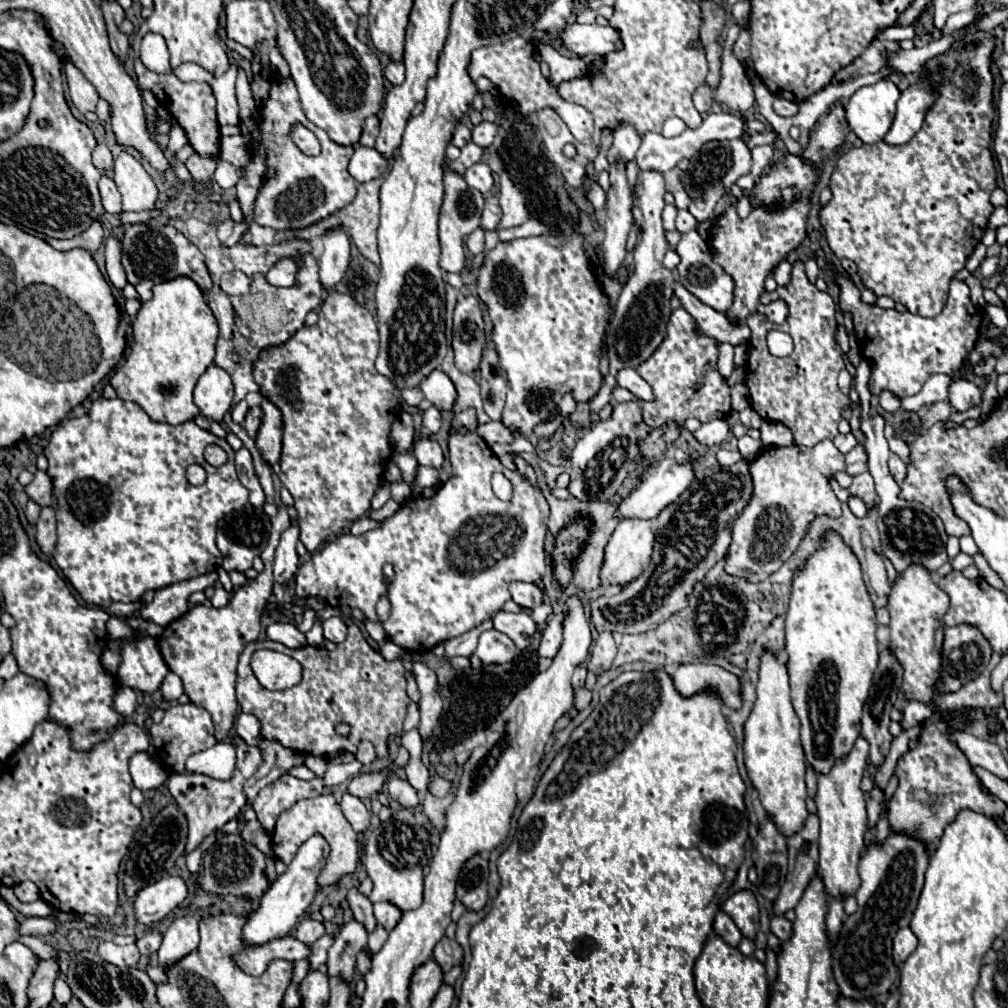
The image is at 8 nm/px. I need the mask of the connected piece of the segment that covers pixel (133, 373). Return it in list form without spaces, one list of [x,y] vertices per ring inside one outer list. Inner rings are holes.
[[[174,278],[172,282],[162,282],[160,286],[154,286],[152,292],[154,292],[152,300],[144,302],[140,312],[132,320],[134,344],[130,346],[130,354],[124,360],[124,366],[120,366],[110,378],[110,384],[116,390],[118,398],[136,402],[150,416],[150,420],[182,424],[200,414],[198,406],[192,400],[192,390],[198,378],[204,374],[204,370],[214,362],[218,326],[212,310],[204,302],[202,290],[190,278]]]

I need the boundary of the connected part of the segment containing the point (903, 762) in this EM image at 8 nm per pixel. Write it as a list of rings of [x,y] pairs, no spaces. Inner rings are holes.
[[[974,708],[950,710],[950,712],[934,710],[934,714],[922,722],[922,734],[918,738],[918,746],[902,754],[894,770],[894,774],[898,776],[898,788],[888,806],[890,828],[894,834],[906,834],[910,838],[924,842],[928,854],[932,854],[938,848],[942,832],[946,830],[948,824],[956,820],[960,810],[968,808],[992,820],[1002,820],[1006,810],[1006,804],[998,796],[984,790],[982,782],[974,774],[974,768],[964,756],[964,752],[946,736],[950,724],[944,718],[956,714],[958,718],[968,720],[972,710]]]

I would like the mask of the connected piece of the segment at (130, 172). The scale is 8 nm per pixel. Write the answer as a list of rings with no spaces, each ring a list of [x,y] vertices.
[[[128,152],[114,160],[114,182],[122,194],[122,210],[142,212],[154,208],[158,190],[144,166]]]

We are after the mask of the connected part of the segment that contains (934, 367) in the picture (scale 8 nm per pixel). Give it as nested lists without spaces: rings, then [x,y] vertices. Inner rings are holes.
[[[836,276],[834,282],[840,288],[838,304],[842,312],[852,316],[860,356],[872,366],[868,380],[872,394],[880,394],[884,390],[898,398],[918,394],[932,374],[956,372],[980,334],[978,330],[982,324],[982,308],[970,302],[970,288],[966,282],[960,284],[956,278],[950,284],[948,306],[934,318],[898,310],[882,310],[876,304],[866,304],[860,298],[860,288],[848,276]]]

